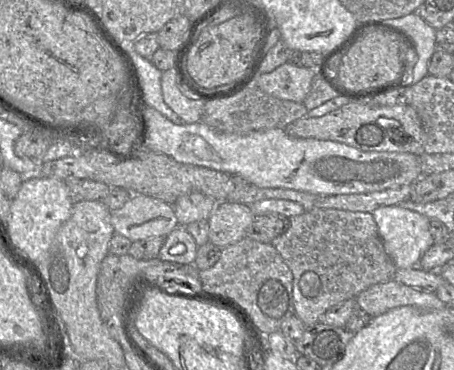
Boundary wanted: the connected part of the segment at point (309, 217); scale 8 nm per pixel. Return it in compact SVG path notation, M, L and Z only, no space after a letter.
M307 209L303 214L289 218L288 228L271 244L292 271L295 315L305 326L318 323L320 316L330 307L350 298L356 298L368 287L394 280L397 271L384 249L372 213L368 212Z

